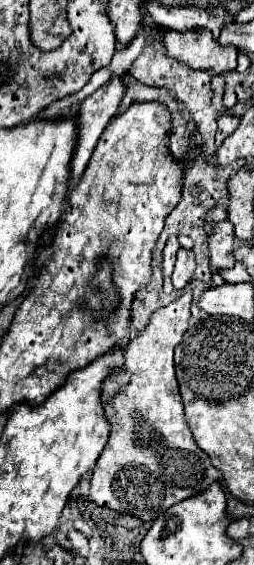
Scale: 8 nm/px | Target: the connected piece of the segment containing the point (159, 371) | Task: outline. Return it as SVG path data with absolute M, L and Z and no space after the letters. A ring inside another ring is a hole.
M188 289L182 297L178 297L170 305L156 309L146 329L126 347L122 347L124 369L112 369L102 383L100 399L106 419L112 425L112 431L92 473L90 499L96 505L106 505L108 509L130 513L146 523L154 521L154 517L160 517L174 503L180 503L182 499L188 499L204 491L212 481L222 483L222 473L212 465L210 457L196 445L190 427L186 425L184 405L174 373L174 347L182 341L182 335L188 331L190 303L192 303L192 289Z

